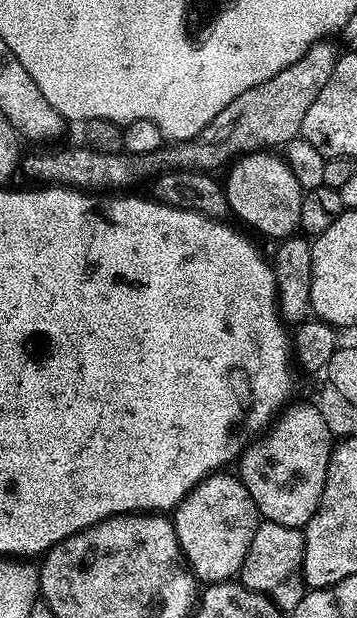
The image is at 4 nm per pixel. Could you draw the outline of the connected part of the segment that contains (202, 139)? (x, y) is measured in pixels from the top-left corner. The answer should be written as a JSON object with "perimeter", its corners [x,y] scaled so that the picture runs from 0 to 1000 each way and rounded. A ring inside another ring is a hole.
{"perimeter":[[[913,60],[894,63],[868,74],[863,86],[852,86],[852,92],[840,92],[840,99],[829,99],[807,112],[784,112],[773,125],[751,125],[751,131],[672,150],[672,157],[661,157],[650,170],[616,176],[599,194],[549,223],[529,225],[521,231],[468,236],[406,257],[392,251],[350,248],[269,248],[216,235],[106,235],[98,236],[106,238],[98,244],[84,244],[76,251],[70,246],[59,252],[59,282],[64,277],[78,288],[95,290],[84,293],[106,299],[176,299],[221,306],[364,306],[398,286],[398,264],[409,275],[431,275],[431,280],[485,272],[599,280],[608,270],[630,272],[647,261],[703,244],[787,239],[838,223],[852,188],[874,172],[874,163],[896,157],[896,144],[919,138],[919,125],[930,125],[930,112],[941,112],[952,78],[919,65]]]}

